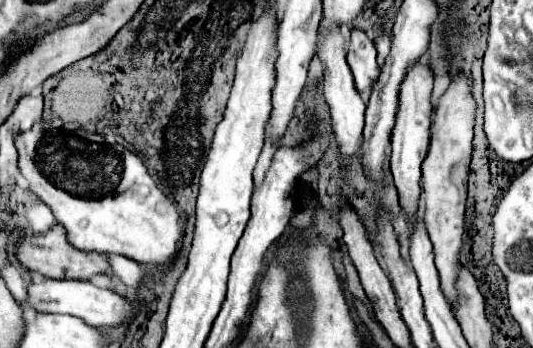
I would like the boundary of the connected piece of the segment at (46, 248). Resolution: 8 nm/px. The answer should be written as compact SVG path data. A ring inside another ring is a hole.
M54 225L48 233L42 235L30 235L20 239L16 247L16 255L24 267L30 271L42 273L50 279L80 279L88 281L94 275L102 275L110 269L108 255L84 255L84 251L78 251L74 245L68 243L66 229L62 225Z

